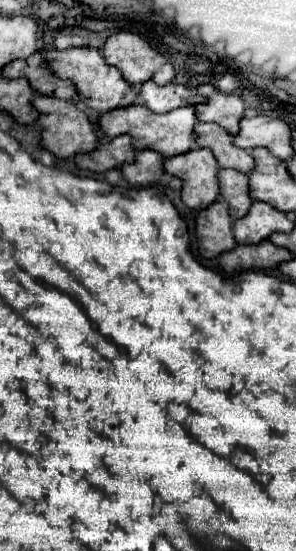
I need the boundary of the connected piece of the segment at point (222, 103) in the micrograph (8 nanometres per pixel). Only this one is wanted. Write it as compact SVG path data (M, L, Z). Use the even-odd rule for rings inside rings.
M200 84L198 94L206 98L206 102L196 104L196 118L200 122L214 122L222 126L226 132L236 134L238 132L238 122L244 114L244 104L240 102L238 96L232 94L222 94L210 84Z

